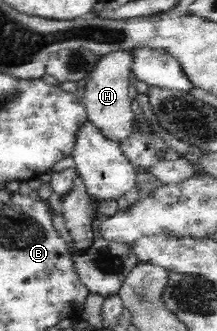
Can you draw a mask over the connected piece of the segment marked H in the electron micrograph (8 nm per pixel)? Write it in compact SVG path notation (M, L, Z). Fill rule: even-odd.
M113 52L107 54L97 62L94 72L83 83L86 88L82 100L88 115L88 120L101 129L103 136L113 142L120 143L129 138L135 131L131 98L128 89L133 84L131 73L132 56L129 52Z

